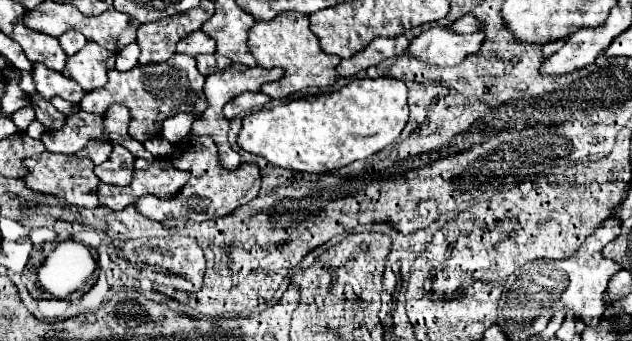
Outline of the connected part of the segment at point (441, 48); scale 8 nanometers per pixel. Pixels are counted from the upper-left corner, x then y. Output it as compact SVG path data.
M433 27L415 37L409 45L409 55L429 63L429 65L459 65L465 57L477 53L485 33L455 33L445 27Z

